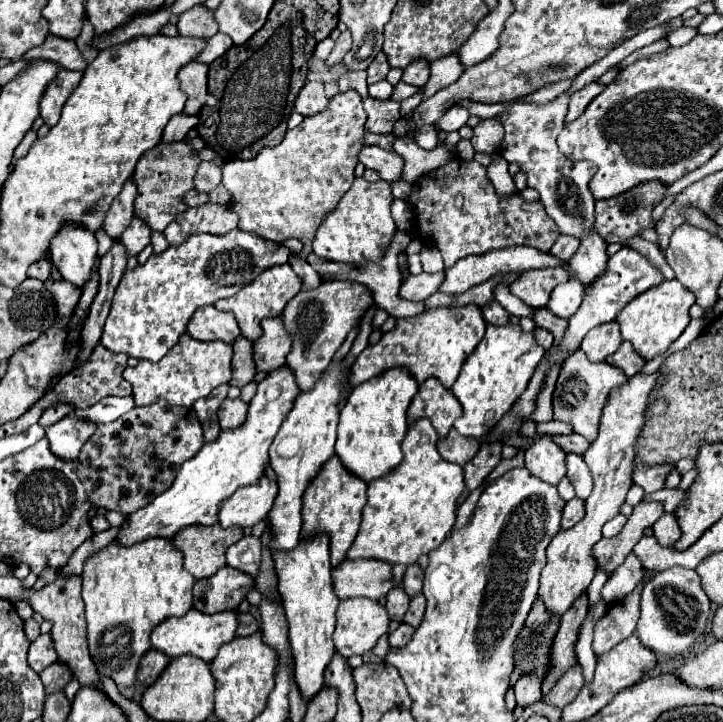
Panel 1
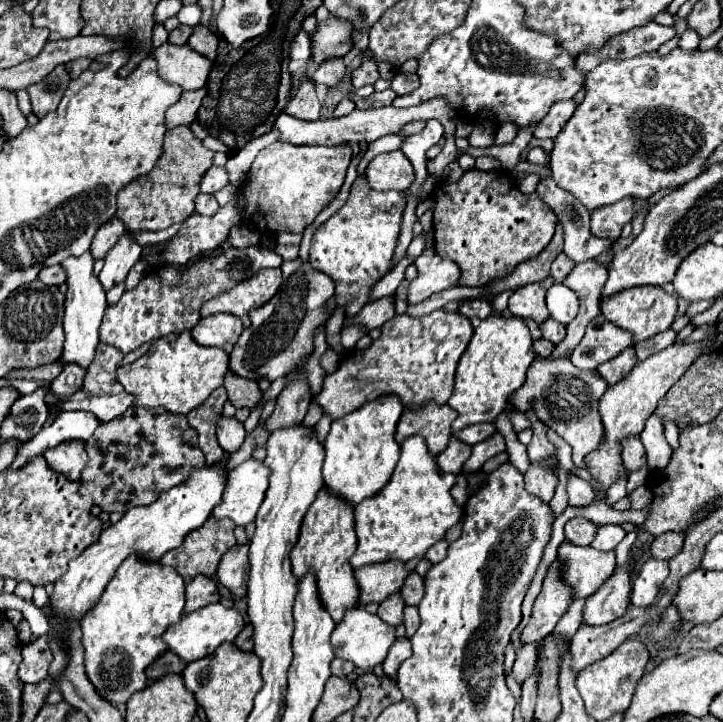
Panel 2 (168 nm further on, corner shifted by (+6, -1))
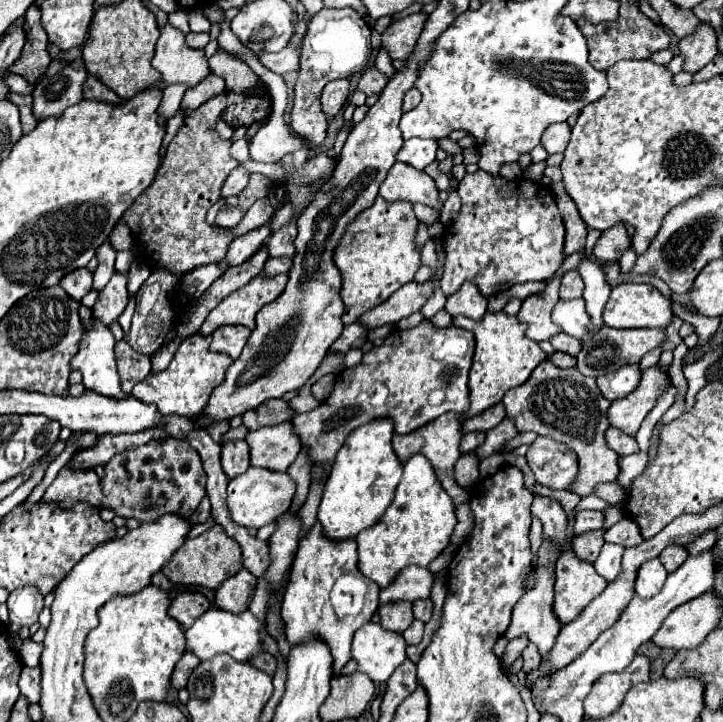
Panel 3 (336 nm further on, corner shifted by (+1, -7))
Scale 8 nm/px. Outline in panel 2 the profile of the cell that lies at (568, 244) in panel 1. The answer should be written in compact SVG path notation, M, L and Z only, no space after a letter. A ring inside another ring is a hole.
M560 253L560 255L554 259L554 263L552 263L552 277L554 277L554 281L556 281L556 283L562 283L564 277L572 271L572 267L574 267L574 261L570 261L570 259L566 257L566 253Z

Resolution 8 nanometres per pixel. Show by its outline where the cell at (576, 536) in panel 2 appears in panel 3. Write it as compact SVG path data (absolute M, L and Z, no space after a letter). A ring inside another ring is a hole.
M595 529L589 533L581 533L577 537L573 537L573 551L579 559L595 563L601 547L605 543L605 531L603 529Z

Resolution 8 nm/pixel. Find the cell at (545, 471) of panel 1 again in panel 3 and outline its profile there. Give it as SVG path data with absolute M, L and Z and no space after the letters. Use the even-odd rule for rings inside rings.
M535 497L531 505L531 513L541 519L543 523L543 537L555 539L557 545L561 545L561 551L567 543L567 515L559 501L551 497Z

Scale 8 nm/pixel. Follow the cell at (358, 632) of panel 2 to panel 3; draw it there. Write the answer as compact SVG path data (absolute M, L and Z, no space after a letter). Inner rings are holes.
M365 623L353 637L351 655L359 671L375 683L383 683L405 661L405 639L399 633L383 629L379 623Z

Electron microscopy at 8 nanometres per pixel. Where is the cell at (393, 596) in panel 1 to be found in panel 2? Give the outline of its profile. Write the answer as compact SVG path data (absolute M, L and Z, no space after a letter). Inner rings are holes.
M396 593L396 595L392 595L392 597L388 597L386 601L380 603L380 607L378 607L378 617L380 617L384 623L388 623L388 625L398 627L398 625L402 625L402 609L404 609L404 601L402 601L402 597Z

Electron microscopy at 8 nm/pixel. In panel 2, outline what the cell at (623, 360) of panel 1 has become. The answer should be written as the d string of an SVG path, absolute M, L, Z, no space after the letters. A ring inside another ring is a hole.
M628 347L618 357L602 363L596 371L598 371L598 375L602 379L608 381L608 385L616 385L616 383L620 383L632 371L634 365L636 365L636 353L634 353L632 347Z

